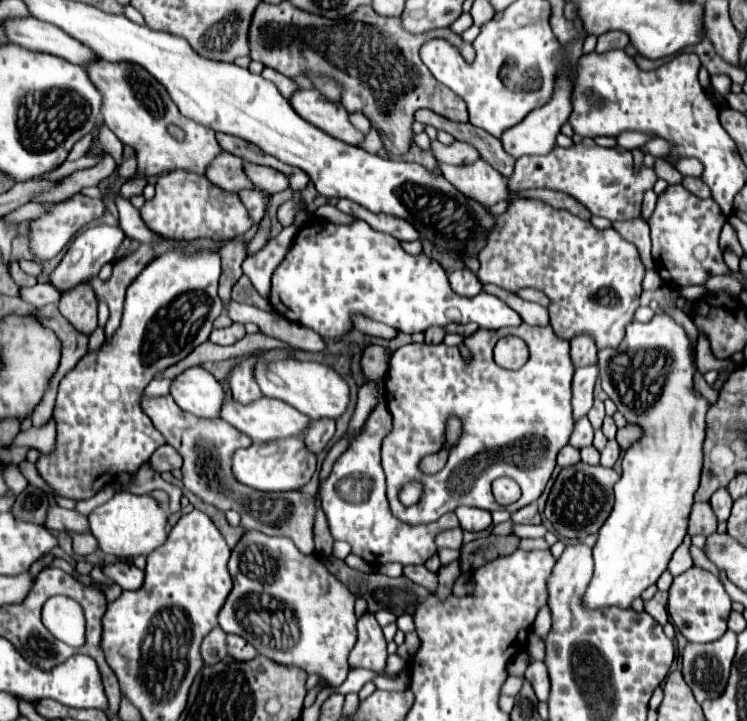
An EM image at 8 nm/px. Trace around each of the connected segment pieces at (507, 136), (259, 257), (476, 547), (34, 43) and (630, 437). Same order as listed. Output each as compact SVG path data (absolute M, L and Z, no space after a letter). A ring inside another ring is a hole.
M565 2L565 18L573 22L579 38L575 38L573 42L565 44L563 50L565 50L565 62L557 68L557 76L555 76L555 88L553 88L553 96L551 100L541 106L541 108L535 108L533 112L529 112L523 122L519 122L517 126L509 128L503 132L501 140L503 140L503 148L513 156L513 158L521 158L525 154L549 154L553 148L555 148L555 136L559 134L561 126L567 122L569 114L571 114L571 100L573 100L573 82L575 82L575 76L577 76L577 66L579 66L579 58L583 56L583 42L585 42L585 28L583 28L583 22L577 14L577 6L573 2Z
M287 226L281 230L277 238L271 238L263 250L259 250L253 256L247 256L243 262L243 272L251 278L255 290L263 296L269 298L269 286L271 286L271 274L275 266L285 258L285 254L291 248L293 236L297 232L297 226Z
M487 536L481 540L473 540L469 544L463 544L461 548L461 568L463 572L473 572L489 560L515 552L517 546L519 538L515 536Z
M37 18L7 20L5 30L9 40L13 40L19 46L61 56L77 66L89 66L91 62L99 60L99 56L93 54L89 46L85 46L83 42L77 42L73 36L65 34L59 26L41 22Z
M627 424L627 426L623 426L623 428L619 428L617 430L617 442L619 442L619 446L623 448L623 450L627 450L633 442L637 442L637 440L641 440L641 428L639 426L633 426L633 424Z

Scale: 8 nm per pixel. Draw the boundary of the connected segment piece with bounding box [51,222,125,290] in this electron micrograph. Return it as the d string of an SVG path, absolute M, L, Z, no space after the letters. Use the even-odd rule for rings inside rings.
M103 222L91 224L87 230L83 230L81 234L77 234L73 238L67 254L63 256L63 260L59 262L59 266L51 274L51 284L57 290L67 290L71 286L77 286L85 280L89 280L91 276L99 274L103 264L115 260L115 254L117 254L123 240L125 240L125 232L121 232L119 226L109 226L109 224L103 224Z

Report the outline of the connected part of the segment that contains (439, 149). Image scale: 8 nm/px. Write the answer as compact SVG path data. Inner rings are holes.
M455 140L451 146L443 146L441 142L431 142L431 150L437 158L437 162L445 164L471 164L479 158L479 152L475 146L469 146L465 142Z

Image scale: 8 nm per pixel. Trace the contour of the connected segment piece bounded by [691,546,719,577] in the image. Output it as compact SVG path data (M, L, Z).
M691 546L691 556L695 566L703 568L719 577L718 568L701 552L701 550L699 550L699 548Z

